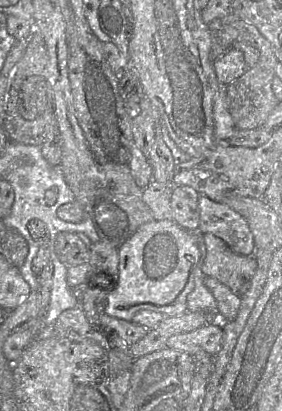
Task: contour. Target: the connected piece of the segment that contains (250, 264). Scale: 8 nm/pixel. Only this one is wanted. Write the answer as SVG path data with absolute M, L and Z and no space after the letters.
M211 233L202 235L206 247L206 256L201 266L203 274L217 279L238 294L245 283L250 283L256 271L256 260L234 253L223 240Z

